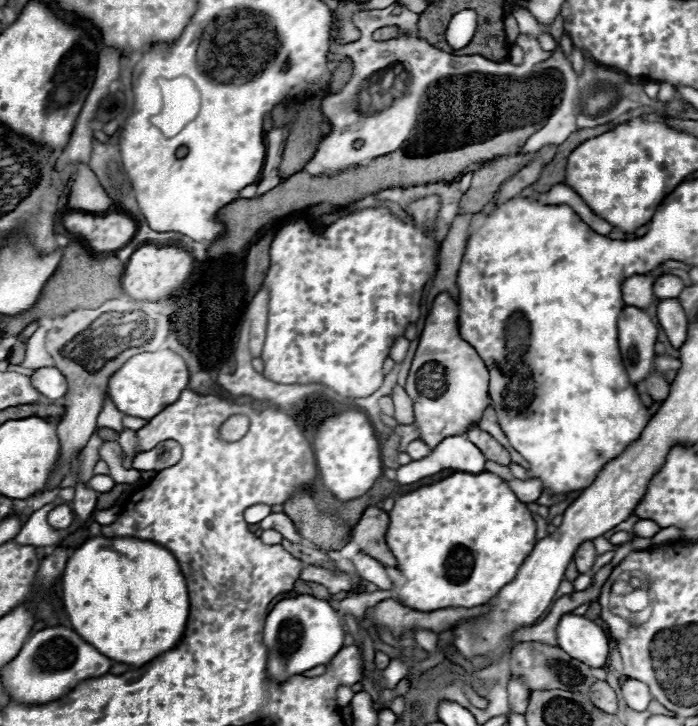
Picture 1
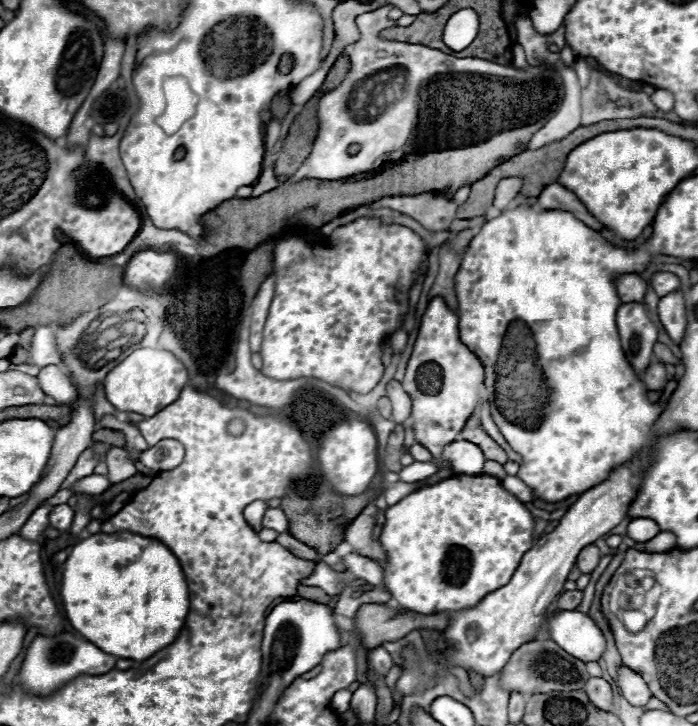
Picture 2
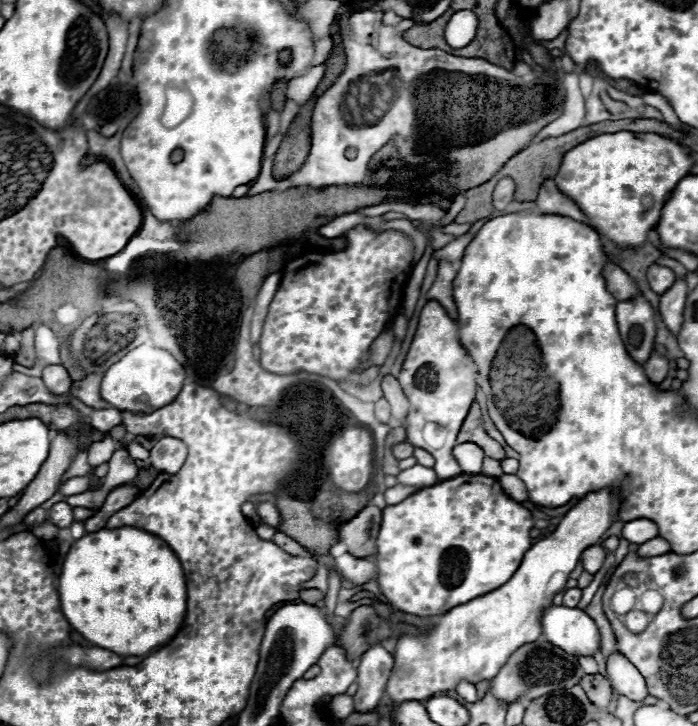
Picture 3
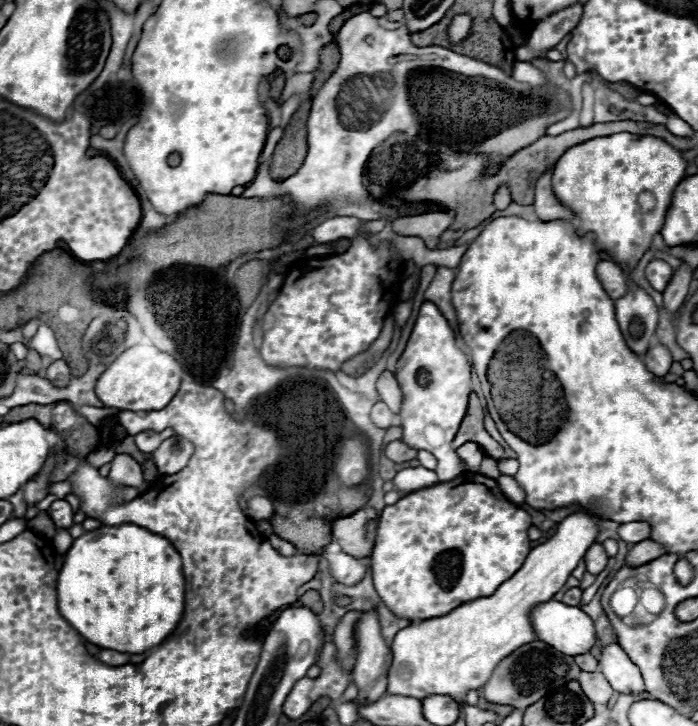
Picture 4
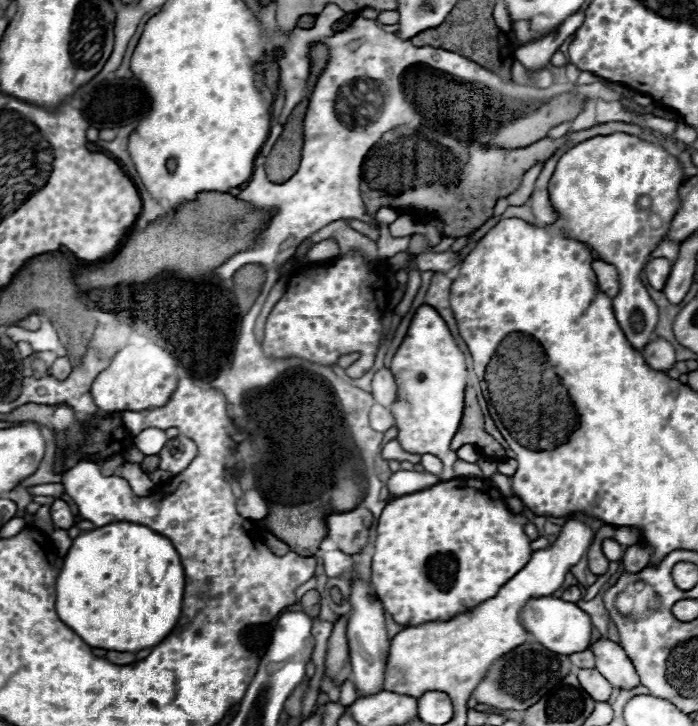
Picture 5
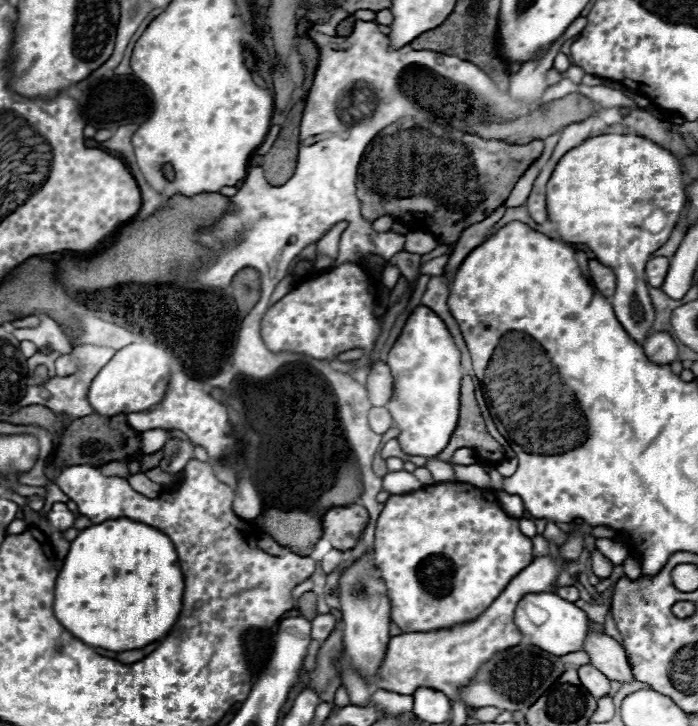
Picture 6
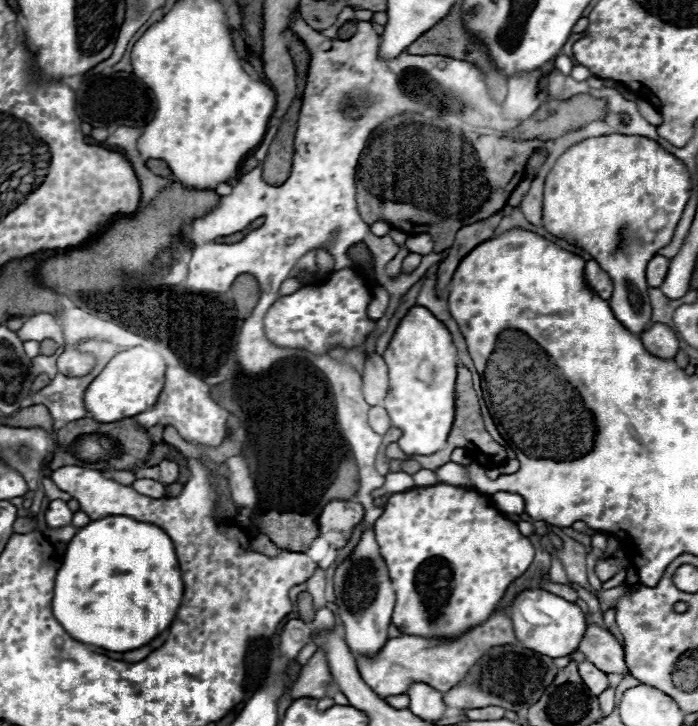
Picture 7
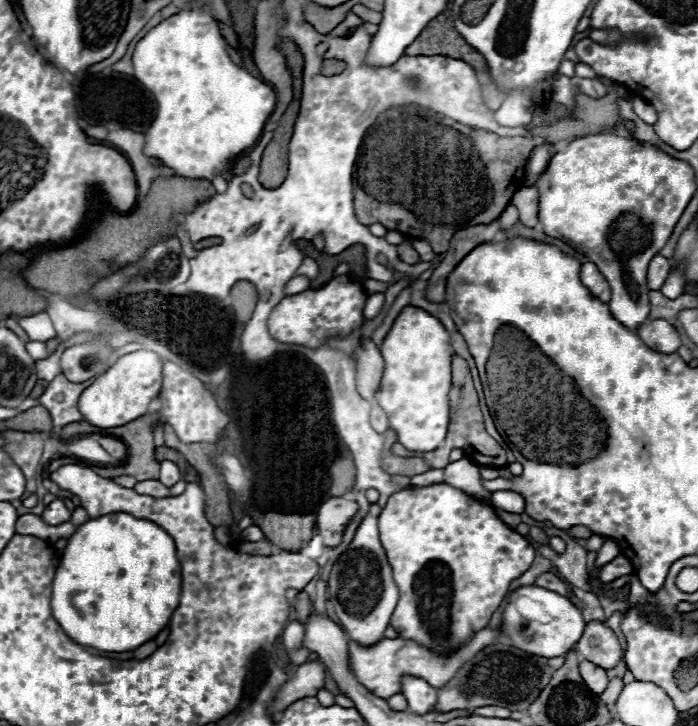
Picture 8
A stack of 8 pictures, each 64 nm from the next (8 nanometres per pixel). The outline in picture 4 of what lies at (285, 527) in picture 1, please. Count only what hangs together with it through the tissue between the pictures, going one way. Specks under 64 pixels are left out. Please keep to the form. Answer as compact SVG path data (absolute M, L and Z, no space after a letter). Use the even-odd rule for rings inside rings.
M256 496L256 498L248 500L246 516L250 516L252 520L258 520L258 518L272 518L272 514L274 514L274 508L272 508L272 502L270 502L268 498Z

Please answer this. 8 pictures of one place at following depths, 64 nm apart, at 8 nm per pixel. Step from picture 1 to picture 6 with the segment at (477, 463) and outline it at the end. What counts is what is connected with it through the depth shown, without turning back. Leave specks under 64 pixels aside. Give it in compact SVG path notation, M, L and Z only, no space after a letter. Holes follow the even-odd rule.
M458 448L452 456L452 464L476 464L478 458L472 448ZM400 470L384 476L384 490L388 490L390 494L408 494L420 488L424 488L424 484L412 472Z

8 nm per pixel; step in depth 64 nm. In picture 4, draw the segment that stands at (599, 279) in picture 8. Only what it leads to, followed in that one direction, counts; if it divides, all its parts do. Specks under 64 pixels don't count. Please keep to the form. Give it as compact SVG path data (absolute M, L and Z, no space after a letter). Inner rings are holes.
M602 260L596 268L598 272L598 278L602 280L602 286L604 290L608 292L610 298L622 298L628 294L628 278L626 274L620 270L620 266L616 266L614 262L610 260Z

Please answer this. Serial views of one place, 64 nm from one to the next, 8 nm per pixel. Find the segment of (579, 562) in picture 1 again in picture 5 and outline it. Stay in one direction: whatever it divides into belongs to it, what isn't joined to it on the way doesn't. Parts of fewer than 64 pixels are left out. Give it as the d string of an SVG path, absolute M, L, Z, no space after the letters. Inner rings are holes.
M598 534L596 536L596 540L592 542L592 546L590 546L590 550L588 550L588 568L590 568L590 572L592 574L596 574L596 576L600 576L600 574L604 574L606 570L608 570L608 558L604 556L604 552L602 552L602 534Z

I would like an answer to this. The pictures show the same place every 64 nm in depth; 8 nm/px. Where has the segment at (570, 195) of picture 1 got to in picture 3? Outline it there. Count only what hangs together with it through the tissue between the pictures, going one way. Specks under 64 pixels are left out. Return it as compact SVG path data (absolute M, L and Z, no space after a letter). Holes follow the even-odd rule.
M546 180L542 184L538 198L536 198L536 208L540 214L560 214L560 216L570 216L578 222L590 224L588 216L578 208L578 204L572 198L568 198L566 194L558 190L554 180Z

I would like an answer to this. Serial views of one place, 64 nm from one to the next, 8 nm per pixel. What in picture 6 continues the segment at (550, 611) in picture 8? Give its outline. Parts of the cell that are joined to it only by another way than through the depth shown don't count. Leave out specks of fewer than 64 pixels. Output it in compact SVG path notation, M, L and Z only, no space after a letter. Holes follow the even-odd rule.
M540 592L540 594L526 594L514 616L516 626L520 632L532 640L538 648L544 648L546 652L552 652L556 656L564 656L570 652L578 652L584 646L584 640L590 632L588 628L588 616L584 610L580 610L576 604L552 594L552 592Z

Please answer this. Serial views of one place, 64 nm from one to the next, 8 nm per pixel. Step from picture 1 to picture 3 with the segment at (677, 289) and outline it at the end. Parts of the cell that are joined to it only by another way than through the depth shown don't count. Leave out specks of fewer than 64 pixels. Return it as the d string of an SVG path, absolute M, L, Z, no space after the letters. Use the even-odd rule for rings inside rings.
M654 264L648 268L648 282L656 294L664 294L676 282L676 274L670 268Z

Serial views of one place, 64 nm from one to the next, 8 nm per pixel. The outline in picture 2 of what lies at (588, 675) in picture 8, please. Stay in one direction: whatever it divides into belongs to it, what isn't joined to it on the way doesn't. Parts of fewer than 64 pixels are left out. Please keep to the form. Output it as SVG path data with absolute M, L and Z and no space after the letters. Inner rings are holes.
M590 678L586 684L586 694L590 698L590 702L594 706L598 706L600 710L610 710L612 702L614 702L614 692L610 688L610 684L604 678Z

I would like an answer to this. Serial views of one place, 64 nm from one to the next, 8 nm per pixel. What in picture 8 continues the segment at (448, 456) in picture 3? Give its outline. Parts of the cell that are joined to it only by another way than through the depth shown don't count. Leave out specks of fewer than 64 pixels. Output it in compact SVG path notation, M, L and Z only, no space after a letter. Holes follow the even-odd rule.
M406 306L388 332L380 352L386 368L376 402L384 408L390 426L398 432L398 442L414 452L432 452L440 448L450 422L448 392L452 386L454 354L446 328L426 310Z

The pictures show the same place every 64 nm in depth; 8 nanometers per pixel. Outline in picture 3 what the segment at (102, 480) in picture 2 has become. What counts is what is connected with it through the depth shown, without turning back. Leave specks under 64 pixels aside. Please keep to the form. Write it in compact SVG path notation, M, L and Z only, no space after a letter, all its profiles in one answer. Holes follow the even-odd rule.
M78 476L78 478L72 478L68 482L64 482L58 490L64 494L64 496L72 496L72 494L82 494L86 490L94 490L98 478L90 478L90 476Z

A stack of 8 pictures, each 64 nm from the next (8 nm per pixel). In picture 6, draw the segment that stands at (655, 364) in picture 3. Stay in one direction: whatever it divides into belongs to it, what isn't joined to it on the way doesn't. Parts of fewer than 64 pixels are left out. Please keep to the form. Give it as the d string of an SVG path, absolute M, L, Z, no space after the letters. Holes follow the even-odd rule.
M654 332L644 342L644 354L648 356L650 362L664 366L664 364L672 364L676 360L678 350L676 350L676 344L670 334Z

